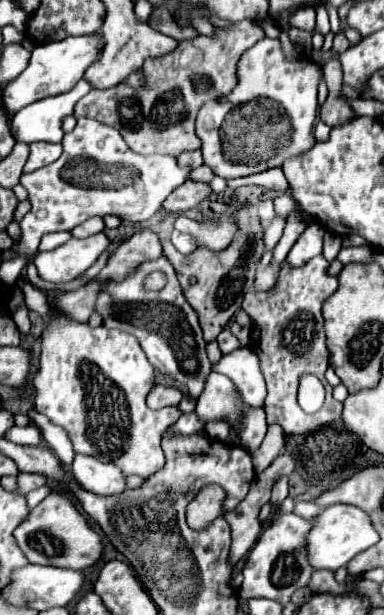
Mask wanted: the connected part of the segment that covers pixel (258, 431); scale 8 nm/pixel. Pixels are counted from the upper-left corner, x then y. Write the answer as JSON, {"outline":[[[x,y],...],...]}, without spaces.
{"outline":[[[209,373],[209,377],[205,379],[205,389],[201,393],[201,397],[197,399],[197,409],[195,413],[199,415],[201,421],[213,421],[213,419],[227,419],[237,431],[239,431],[239,439],[241,439],[241,447],[249,453],[253,453],[267,431],[267,421],[265,421],[265,411],[263,409],[253,409],[253,407],[245,407],[241,401],[241,395],[237,393],[237,387],[233,385],[233,381],[229,381],[229,377],[223,377],[221,373]]]}

